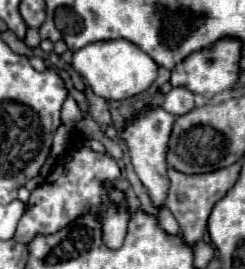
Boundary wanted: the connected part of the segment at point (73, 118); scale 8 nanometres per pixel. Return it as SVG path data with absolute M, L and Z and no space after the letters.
M70 95L64 100L64 106L61 109L61 122L63 125L73 127L83 118L83 113L78 104L72 100Z

